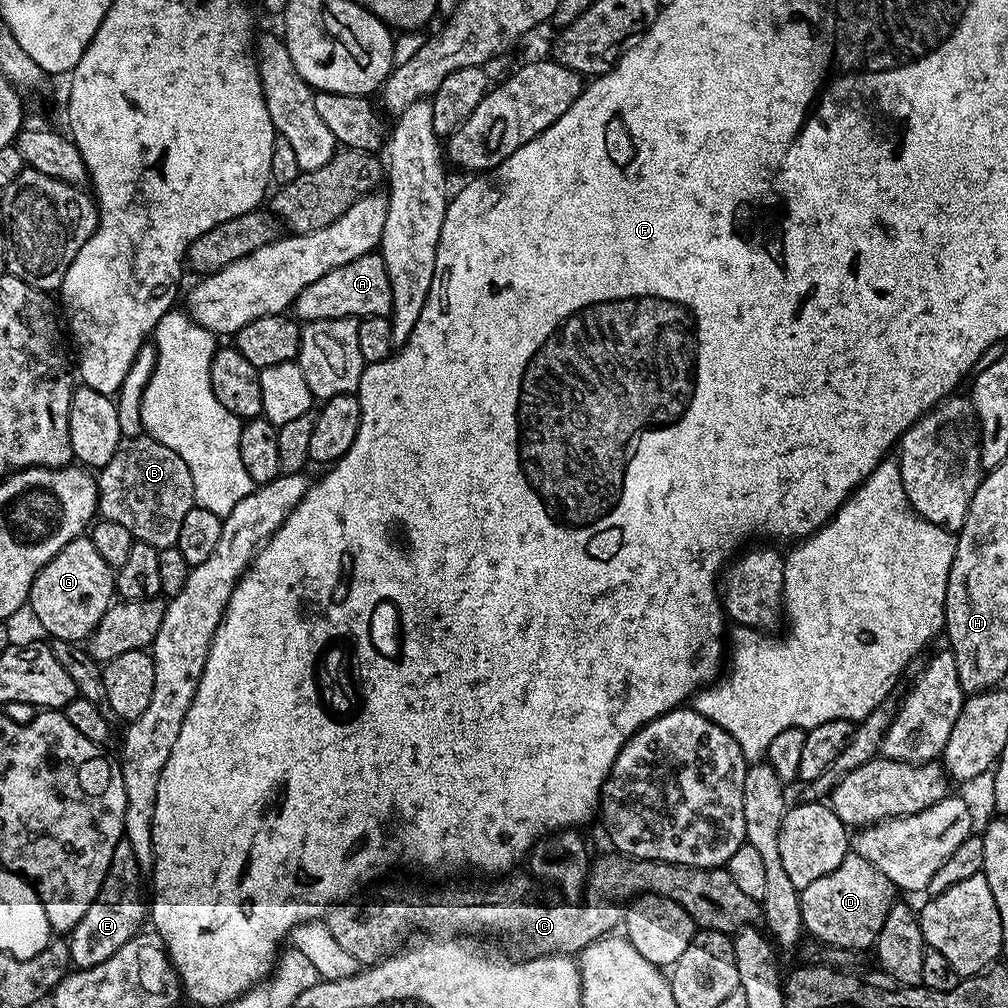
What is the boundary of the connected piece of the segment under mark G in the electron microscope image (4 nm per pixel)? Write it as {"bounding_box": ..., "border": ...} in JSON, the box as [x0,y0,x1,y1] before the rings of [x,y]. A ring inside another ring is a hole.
{"bounding_box":[28,535,116,642],"border":[[[82,535],[74,538],[34,578],[32,589],[28,595],[28,604],[30,605],[31,615],[40,623],[41,629],[45,633],[49,632],[49,637],[58,640],[71,640],[73,642],[87,641],[93,630],[102,622],[102,614],[114,602],[114,593],[116,592],[116,578],[114,570],[106,562],[102,562],[102,554],[94,550],[94,542],[87,536]]]}

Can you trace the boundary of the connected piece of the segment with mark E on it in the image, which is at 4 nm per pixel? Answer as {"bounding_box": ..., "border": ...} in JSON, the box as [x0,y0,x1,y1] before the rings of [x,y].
{"bounding_box":[68,840,146,969],"border":[[[120,840],[118,846],[114,846],[114,858],[110,858],[110,870],[106,870],[106,878],[98,890],[98,898],[82,914],[82,922],[74,926],[68,941],[68,959],[77,969],[98,966],[106,962],[130,938],[141,931],[146,920],[146,892],[140,889],[140,876],[142,869],[138,866],[138,858],[134,858],[134,849],[130,847],[128,840]]]}

